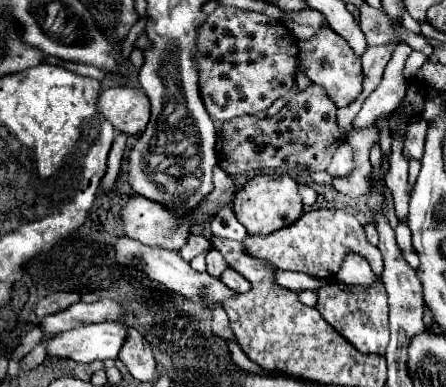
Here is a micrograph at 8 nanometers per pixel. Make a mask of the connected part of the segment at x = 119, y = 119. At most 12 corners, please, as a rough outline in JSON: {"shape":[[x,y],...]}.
{"shape":[[112,86],[98,112],[120,132],[140,134],[150,100],[138,88]]}

